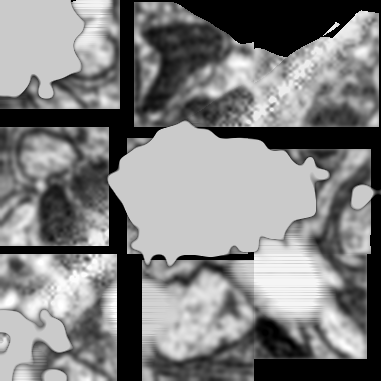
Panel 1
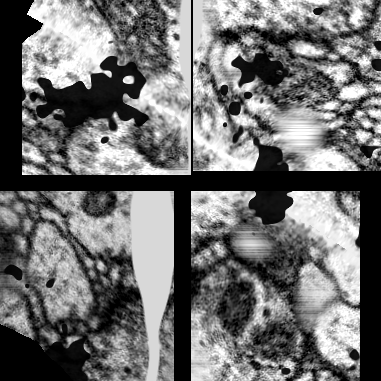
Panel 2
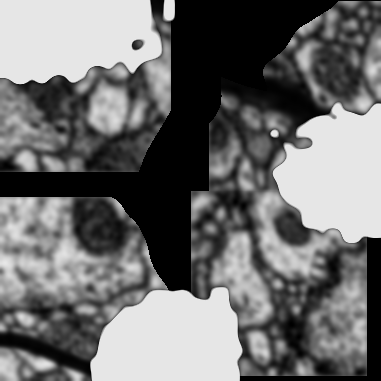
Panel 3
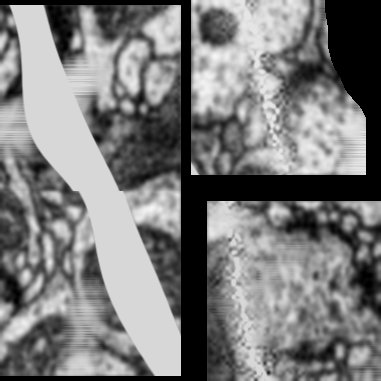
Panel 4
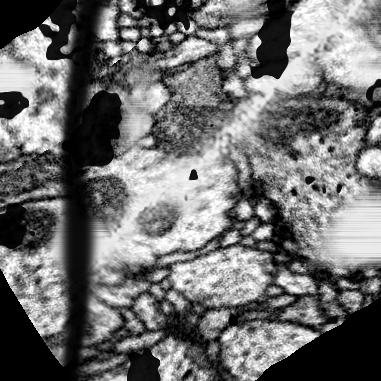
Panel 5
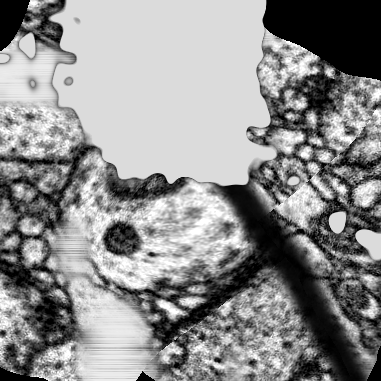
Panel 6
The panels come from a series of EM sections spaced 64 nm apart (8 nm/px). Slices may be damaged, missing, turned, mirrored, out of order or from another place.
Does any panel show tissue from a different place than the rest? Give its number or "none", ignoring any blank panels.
1

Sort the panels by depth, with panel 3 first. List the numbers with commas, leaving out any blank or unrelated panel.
3, 5, 4, 2, 6

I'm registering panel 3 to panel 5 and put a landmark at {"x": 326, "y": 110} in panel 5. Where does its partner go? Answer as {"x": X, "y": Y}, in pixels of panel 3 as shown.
{"x": 58, "y": 115}

